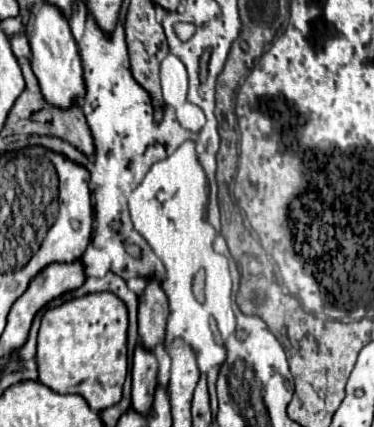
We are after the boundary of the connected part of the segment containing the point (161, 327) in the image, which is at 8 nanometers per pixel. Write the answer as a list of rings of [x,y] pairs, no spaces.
[[[148,278],[144,292],[138,296],[138,328],[140,342],[146,348],[154,348],[164,342],[168,318],[168,298],[156,278]]]

